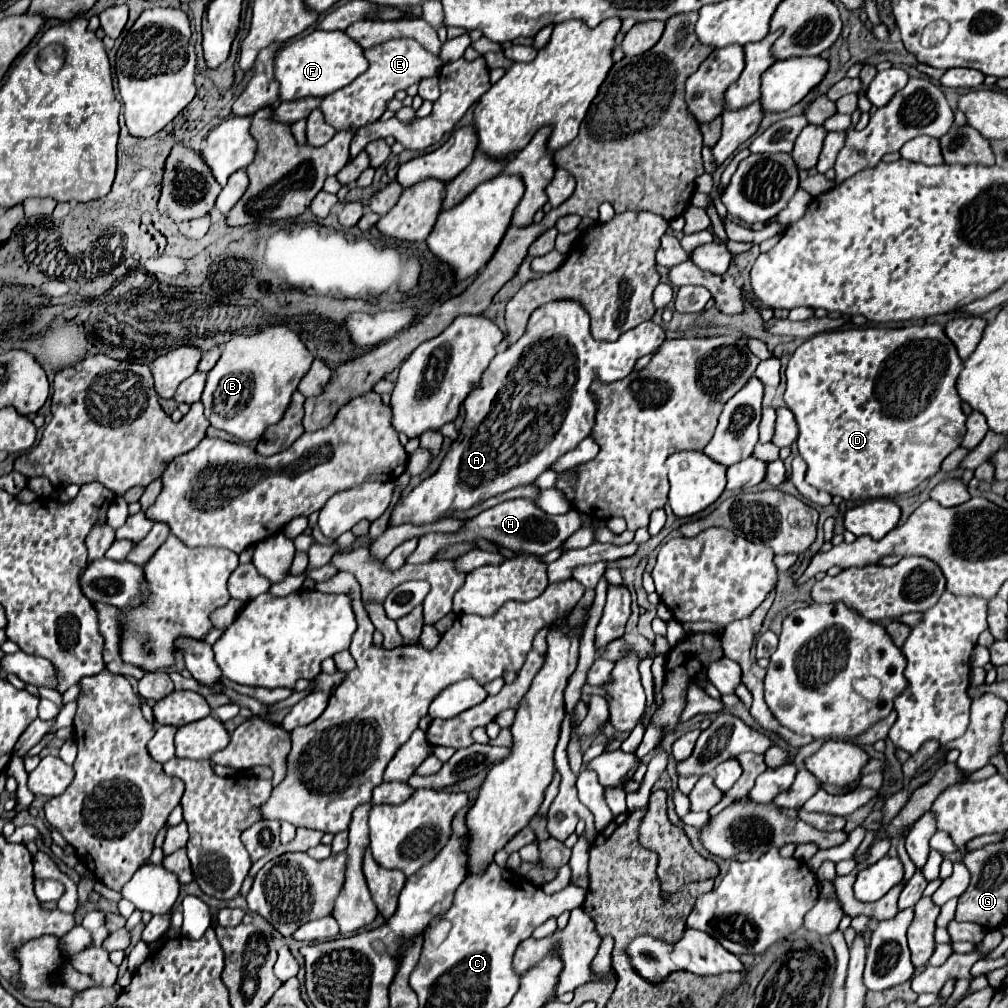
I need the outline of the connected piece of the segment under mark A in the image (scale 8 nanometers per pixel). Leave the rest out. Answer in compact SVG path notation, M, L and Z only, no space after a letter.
M552 300L550 304L544 304L542 308L536 308L536 310L532 312L530 320L528 320L528 326L526 326L524 336L522 336L516 344L512 344L504 354L496 354L496 356L494 356L494 360L490 362L490 366L488 366L486 372L482 374L480 384L474 386L472 392L470 392L470 396L464 400L464 410L466 410L464 424L462 424L462 428L460 428L458 438L450 444L450 448L448 448L448 452L446 452L446 456L444 456L444 460L442 460L438 472L432 474L430 478L422 480L416 488L412 488L410 492L404 492L404 494L398 498L398 502L394 504L394 508L392 508L392 512L390 512L390 522L388 522L388 526L436 522L436 520L442 520L442 518L446 516L446 512L450 512L450 510L468 510L468 508L472 508L472 506L476 506L476 504L480 504L480 502L484 502L484 500L488 500L488 498L492 498L492 496L504 494L504 492L508 492L508 490L512 490L512 488L516 488L516 486L534 484L534 480L536 480L542 472L550 470L552 464L554 464L560 456L564 456L568 450L574 450L586 436L590 436L590 432L592 432L592 428L594 428L594 416L596 416L596 410L598 410L598 402L596 402L594 394L590 392L590 384L592 384L594 380L600 380L602 384L610 384L610 382L616 382L616 380L626 378L626 376L632 372L636 360L642 358L642 356L646 356L646 354L650 354L650 352L654 352L654 348L658 348L658 346L664 342L664 338L666 338L666 332L664 332L658 324L654 324L654 322L642 322L640 326L628 330L628 332L622 336L622 340L616 340L616 342L598 342L598 340L594 340L592 334L590 334L588 312L586 312L586 308L582 308L582 304L578 304L578 300Z

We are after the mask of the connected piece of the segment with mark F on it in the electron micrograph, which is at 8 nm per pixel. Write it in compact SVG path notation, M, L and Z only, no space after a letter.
M312 30L284 46L274 62L274 76L280 82L280 100L294 100L302 96L328 96L368 70L364 48L346 36L342 30Z

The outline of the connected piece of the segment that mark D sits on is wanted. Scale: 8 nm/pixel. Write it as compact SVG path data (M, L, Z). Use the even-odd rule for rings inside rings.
M924 324L924 326L906 326L906 328L850 328L850 330L832 330L832 332L822 332L806 340L798 350L792 354L788 366L786 366L786 392L784 392L784 402L786 406L794 412L796 422L800 426L800 436L798 436L798 450L800 456L804 454L804 462L808 466L806 470L806 482L818 490L826 490L832 496L840 496L844 500L860 502L868 498L884 498L884 496L896 496L902 492L914 490L920 482L926 478L934 476L940 470L942 460L954 452L962 436L966 434L966 414L962 412L960 396L956 390L958 376L962 372L962 358L958 356L958 350L946 336L944 328L940 324Z

